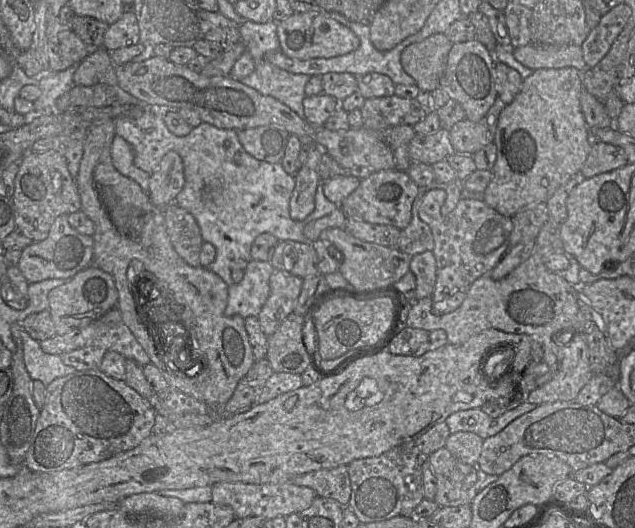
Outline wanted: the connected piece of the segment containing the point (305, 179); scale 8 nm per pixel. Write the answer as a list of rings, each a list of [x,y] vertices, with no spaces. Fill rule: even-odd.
[[[308,145],[305,163],[295,175],[295,187],[289,202],[290,217],[296,221],[304,220],[315,208],[315,195],[321,183],[318,166],[323,155],[322,149]]]

